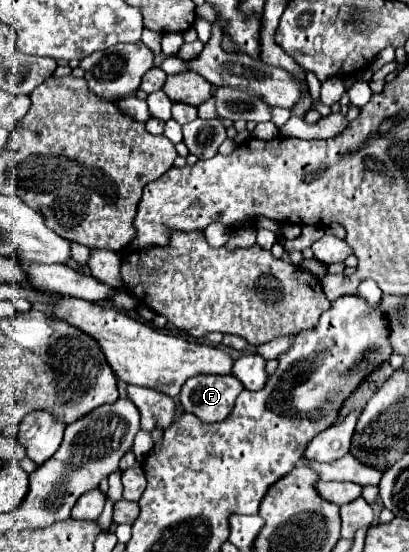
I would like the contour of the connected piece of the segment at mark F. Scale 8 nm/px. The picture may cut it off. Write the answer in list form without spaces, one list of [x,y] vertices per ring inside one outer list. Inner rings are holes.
[[[198,374],[188,378],[180,390],[180,404],[186,412],[196,414],[202,422],[212,424],[224,420],[238,394],[244,388],[234,376],[216,376],[216,374]]]

